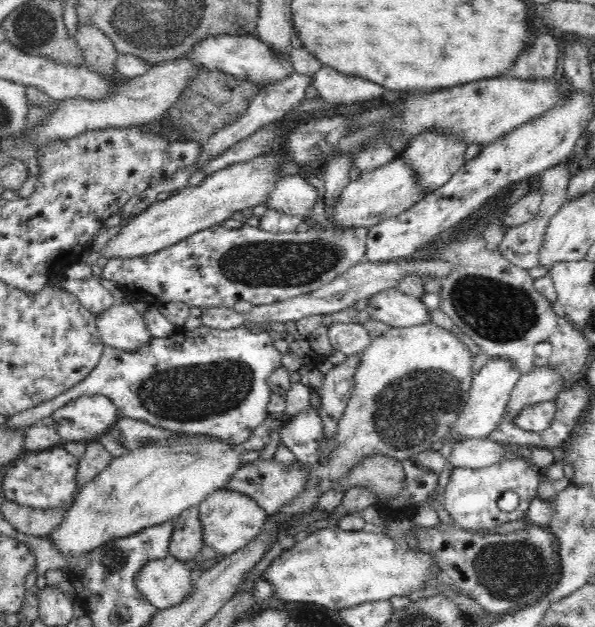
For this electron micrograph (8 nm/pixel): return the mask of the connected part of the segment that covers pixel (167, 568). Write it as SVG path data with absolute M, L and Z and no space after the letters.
M170 555L147 563L138 574L140 592L160 610L186 603L196 593L192 564Z

